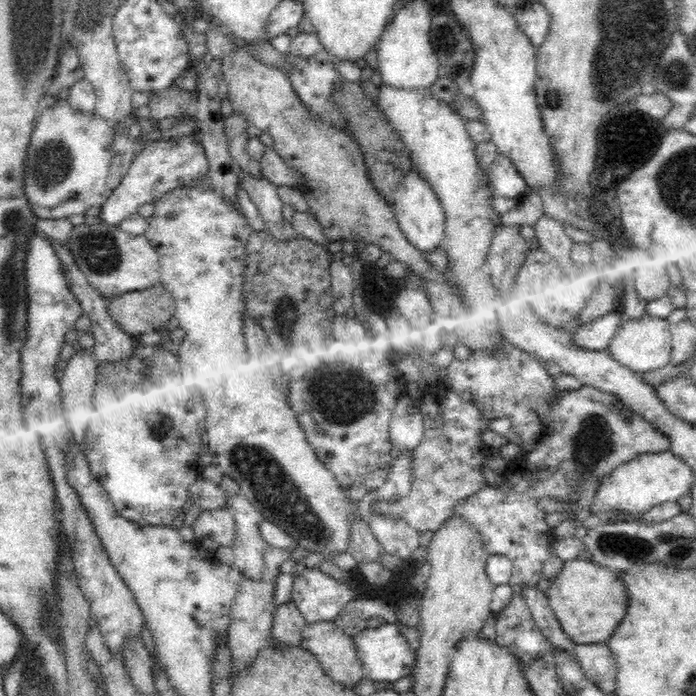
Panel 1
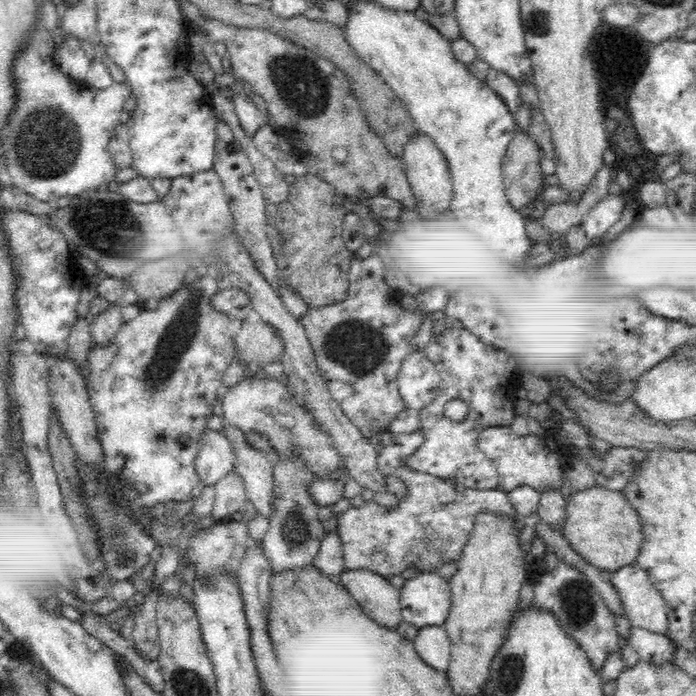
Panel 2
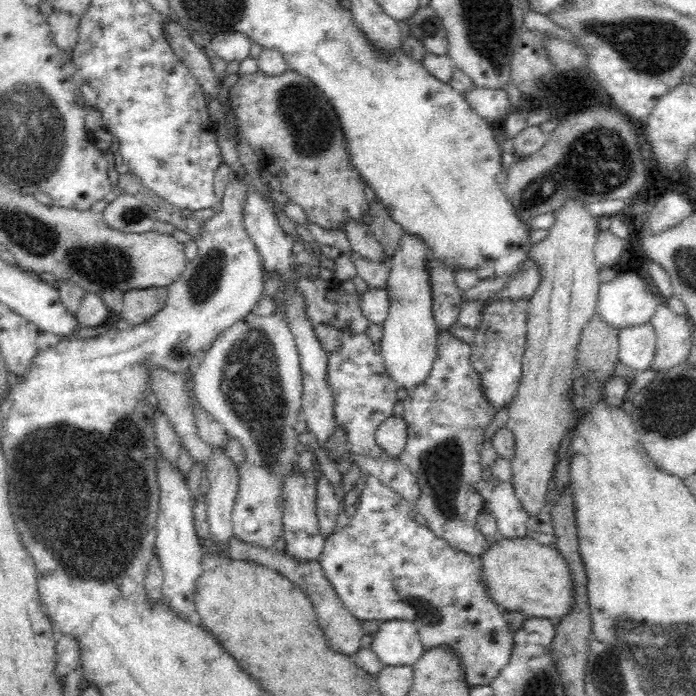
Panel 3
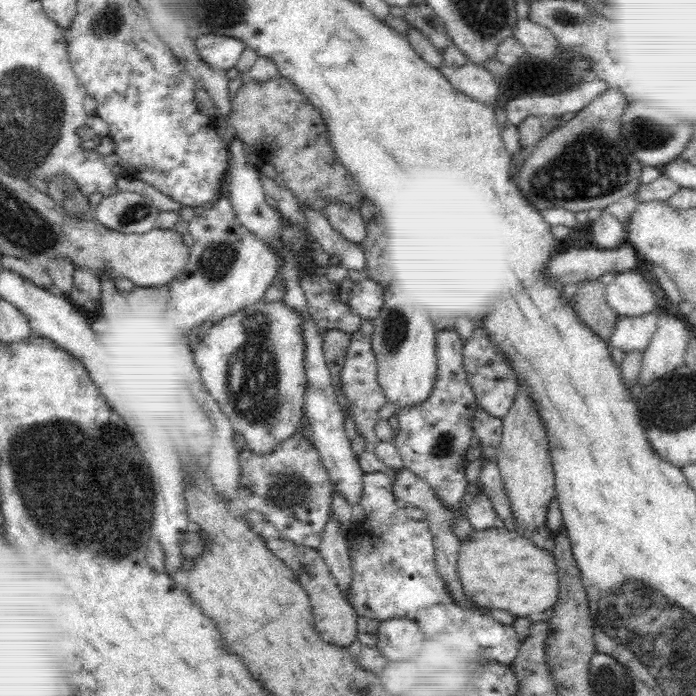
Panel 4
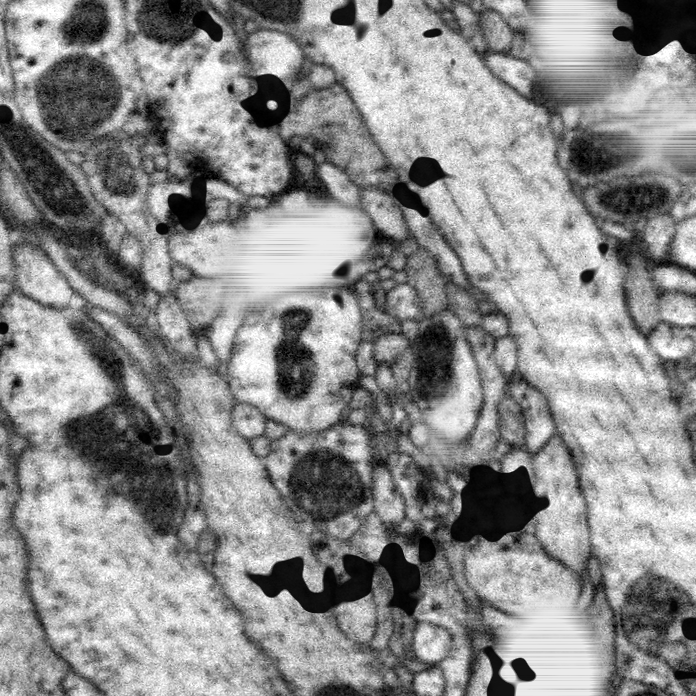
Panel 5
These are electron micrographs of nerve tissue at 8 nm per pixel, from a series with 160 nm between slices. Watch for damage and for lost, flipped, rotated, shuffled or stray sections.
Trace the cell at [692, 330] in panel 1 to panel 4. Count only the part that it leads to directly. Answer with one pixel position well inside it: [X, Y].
[668, 350]

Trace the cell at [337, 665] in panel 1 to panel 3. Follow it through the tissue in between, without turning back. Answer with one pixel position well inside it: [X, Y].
[343, 632]

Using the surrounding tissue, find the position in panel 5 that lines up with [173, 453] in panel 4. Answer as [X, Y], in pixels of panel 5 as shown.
[212, 448]

